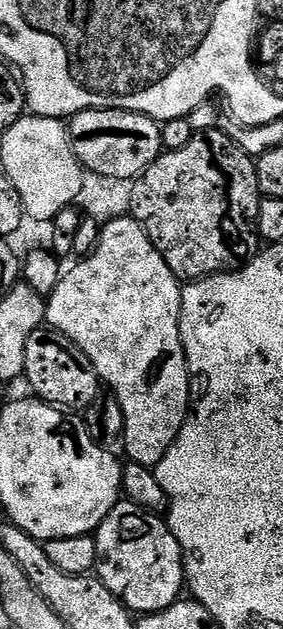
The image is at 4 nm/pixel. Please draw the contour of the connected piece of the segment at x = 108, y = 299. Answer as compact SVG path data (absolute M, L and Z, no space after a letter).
M119 217L111 219L99 230L98 246L90 252L89 256L78 261L74 268L67 270L63 274L62 280L56 285L56 289L46 299L46 323L61 335L67 335L70 340L78 346L92 361L96 369L99 380L111 387L113 398L118 400L122 407L125 419L124 444L126 443L126 459L132 463L139 463L151 469L157 467L168 453L168 449L178 440L178 434L182 432L182 426L186 424L187 418L192 410L192 400L190 398L190 370L186 364L186 350L182 344L182 334L180 333L180 317L182 316L182 287L180 281L168 269L164 257L152 245L150 238L144 233L142 224L133 217Z

